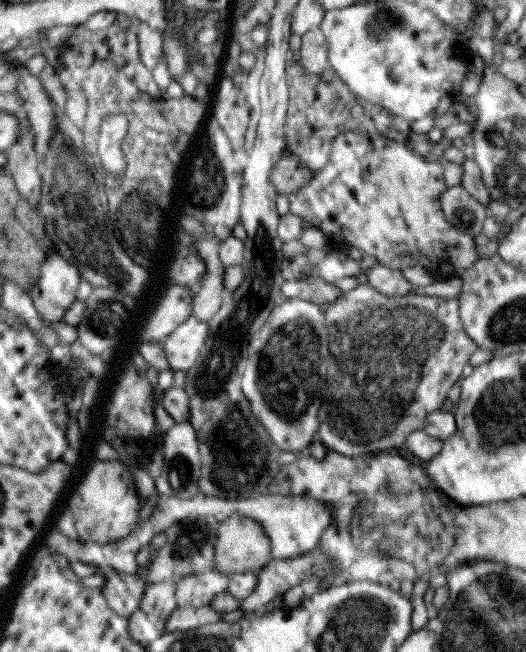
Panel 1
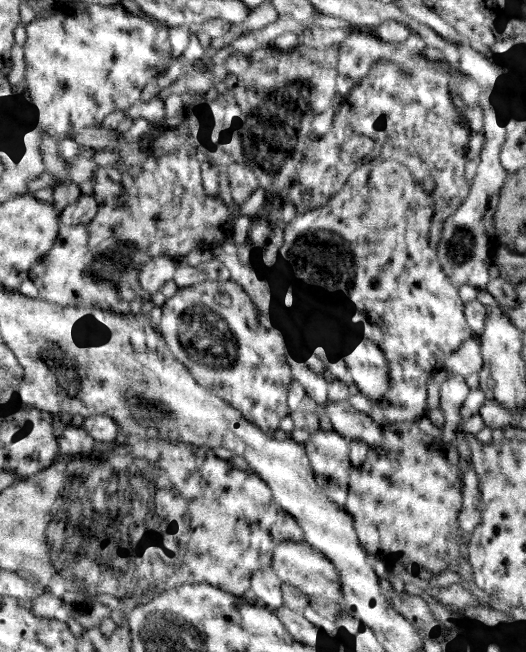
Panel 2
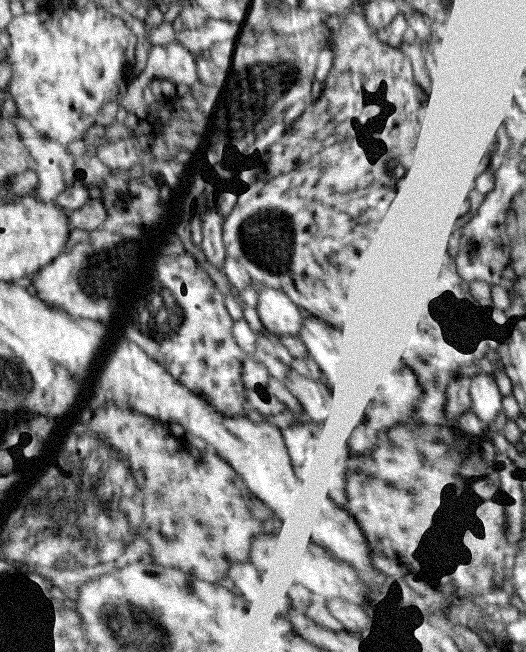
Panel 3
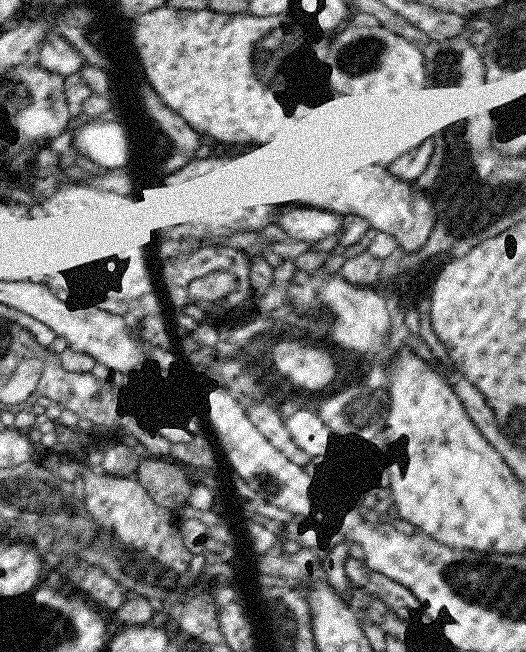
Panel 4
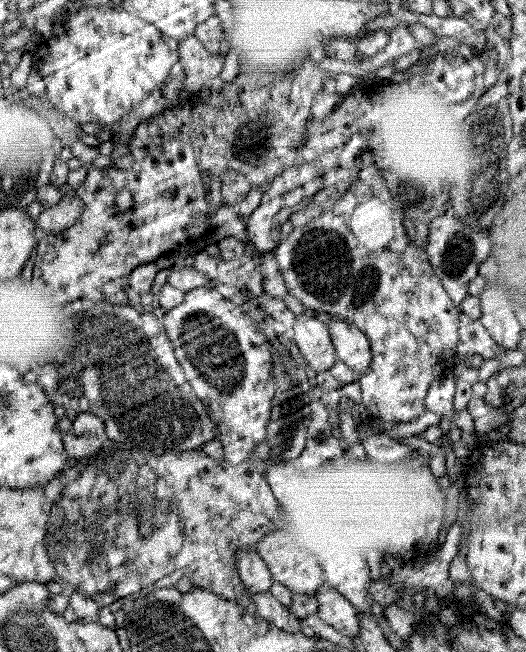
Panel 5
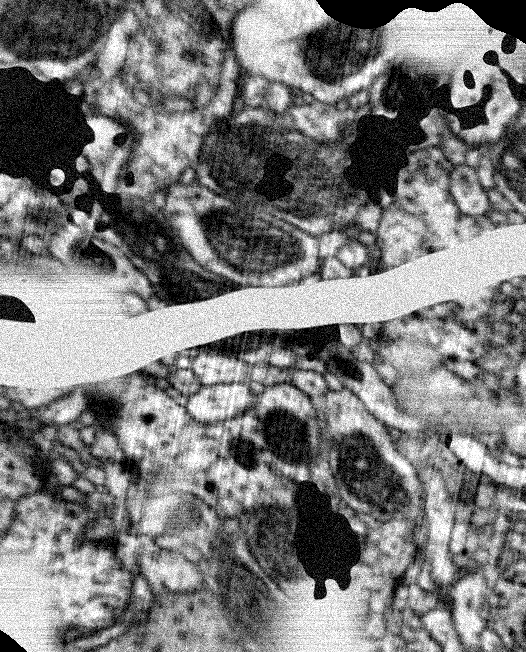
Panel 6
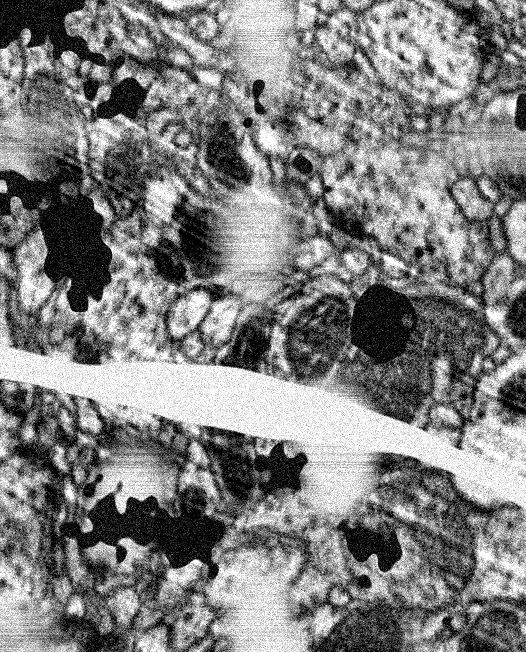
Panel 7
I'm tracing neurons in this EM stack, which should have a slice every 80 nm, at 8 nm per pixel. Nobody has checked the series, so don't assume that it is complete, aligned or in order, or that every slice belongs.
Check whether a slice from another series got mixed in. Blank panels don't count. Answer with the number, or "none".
4

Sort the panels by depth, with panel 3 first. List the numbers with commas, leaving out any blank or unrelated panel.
3, 2, 5, 7, 6, 1

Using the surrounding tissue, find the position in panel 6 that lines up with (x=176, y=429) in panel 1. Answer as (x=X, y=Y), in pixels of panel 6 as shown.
(x=132, y=287)

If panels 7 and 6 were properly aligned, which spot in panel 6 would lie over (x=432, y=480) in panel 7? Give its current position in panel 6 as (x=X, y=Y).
(x=238, y=77)

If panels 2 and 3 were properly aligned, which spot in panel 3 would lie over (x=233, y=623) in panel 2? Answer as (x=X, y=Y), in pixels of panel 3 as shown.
(x=206, y=610)

